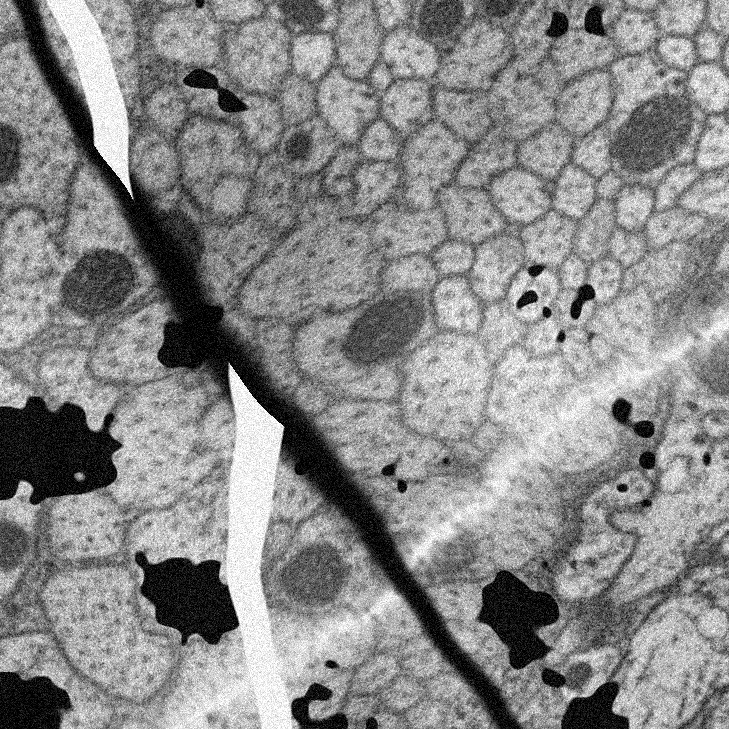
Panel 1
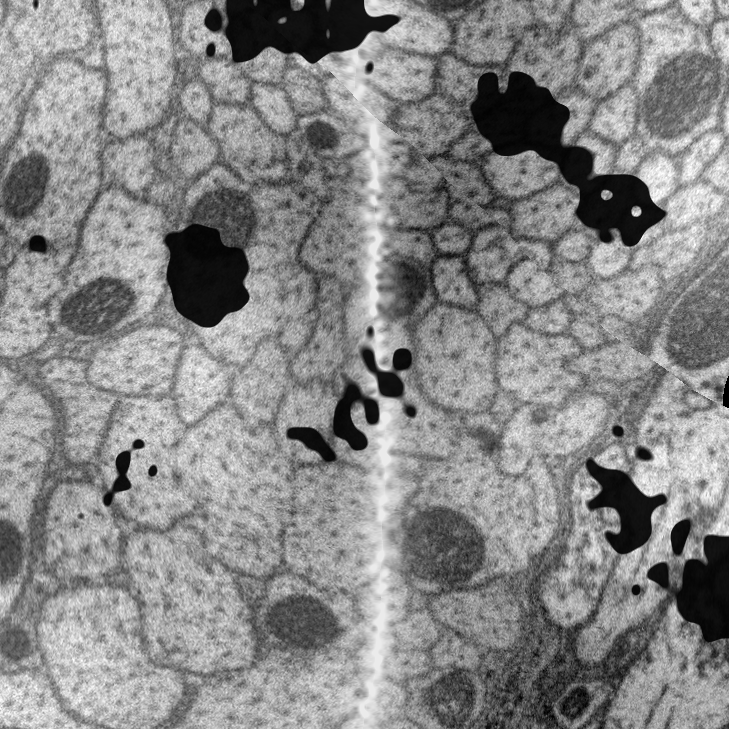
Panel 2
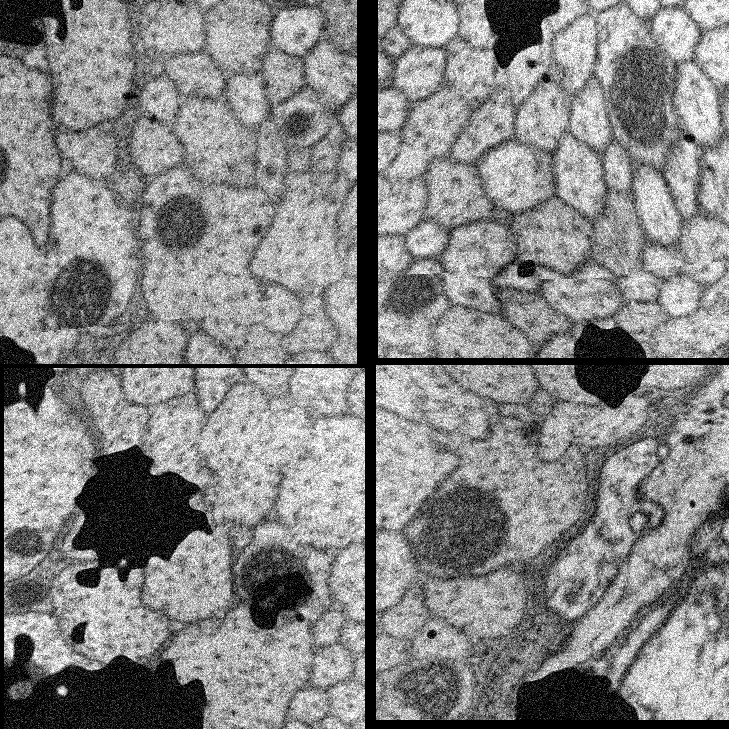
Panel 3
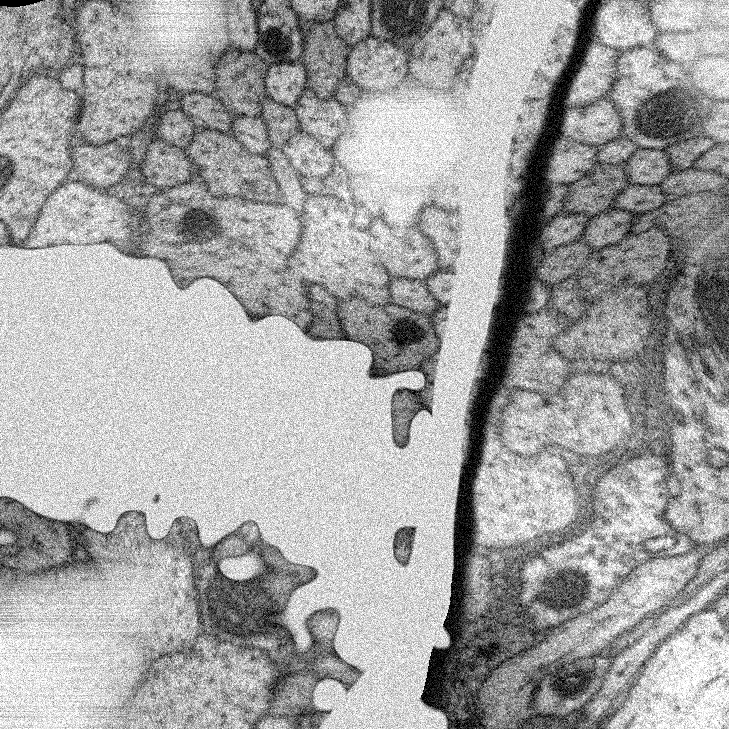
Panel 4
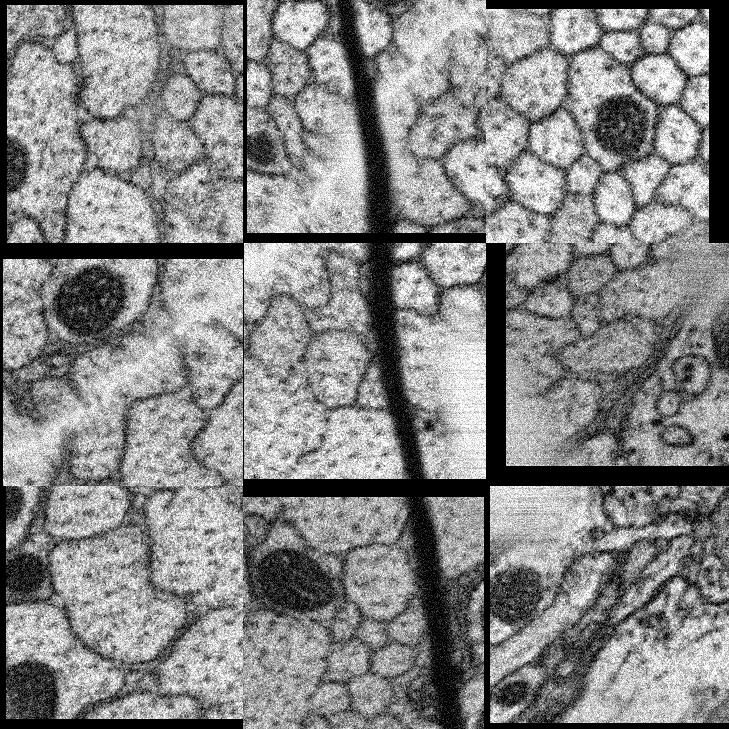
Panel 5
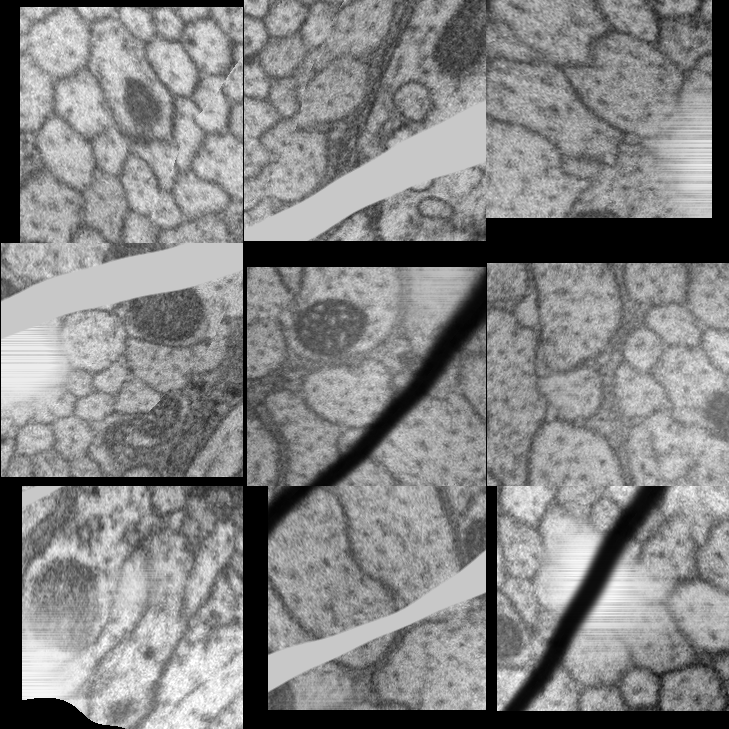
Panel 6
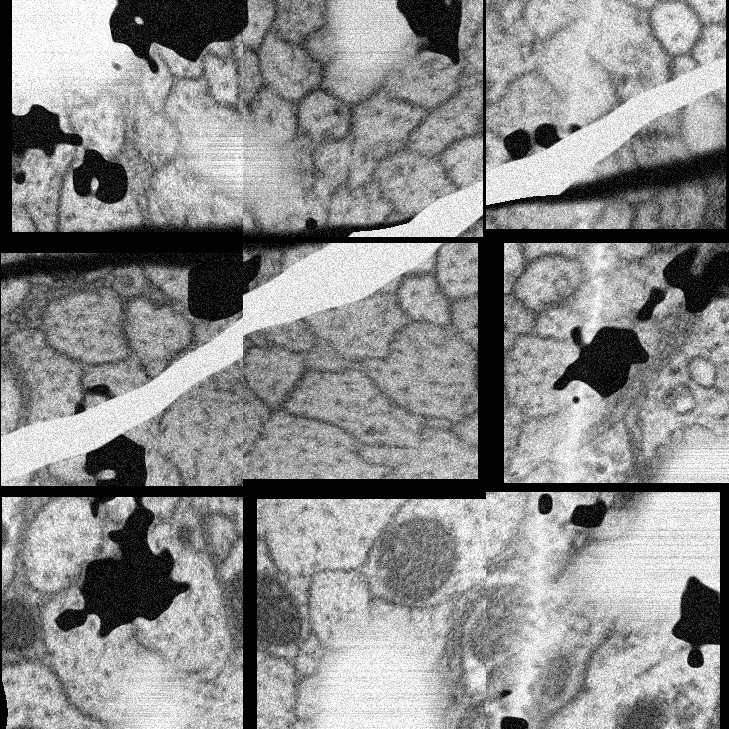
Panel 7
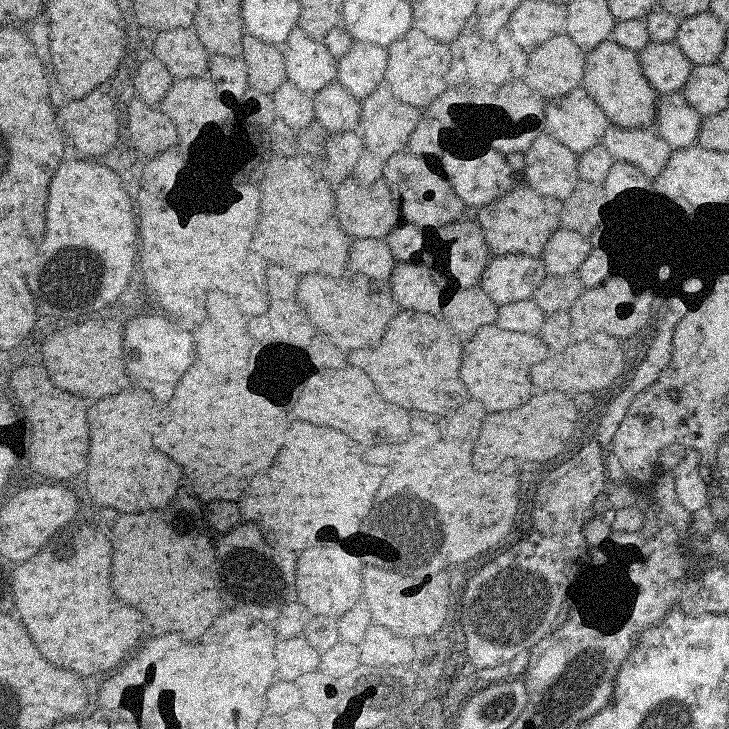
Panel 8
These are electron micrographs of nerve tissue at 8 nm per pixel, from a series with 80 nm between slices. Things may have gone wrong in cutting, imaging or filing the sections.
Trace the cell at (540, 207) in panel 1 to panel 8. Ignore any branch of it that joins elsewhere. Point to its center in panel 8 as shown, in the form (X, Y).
(481, 175)

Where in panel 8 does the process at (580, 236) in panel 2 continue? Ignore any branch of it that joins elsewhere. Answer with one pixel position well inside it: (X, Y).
(566, 251)

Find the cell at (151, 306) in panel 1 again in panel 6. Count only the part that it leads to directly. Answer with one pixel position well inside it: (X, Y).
(354, 396)

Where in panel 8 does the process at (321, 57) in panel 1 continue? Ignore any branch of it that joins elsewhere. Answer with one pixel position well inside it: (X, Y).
(271, 14)

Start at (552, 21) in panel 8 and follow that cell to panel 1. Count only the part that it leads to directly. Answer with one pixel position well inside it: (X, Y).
(579, 51)

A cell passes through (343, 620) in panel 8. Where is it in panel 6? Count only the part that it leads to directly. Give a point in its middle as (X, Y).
(110, 381)

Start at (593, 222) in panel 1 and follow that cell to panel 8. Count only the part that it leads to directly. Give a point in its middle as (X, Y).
(585, 210)

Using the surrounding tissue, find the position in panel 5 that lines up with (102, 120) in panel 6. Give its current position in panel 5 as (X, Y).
(572, 145)

